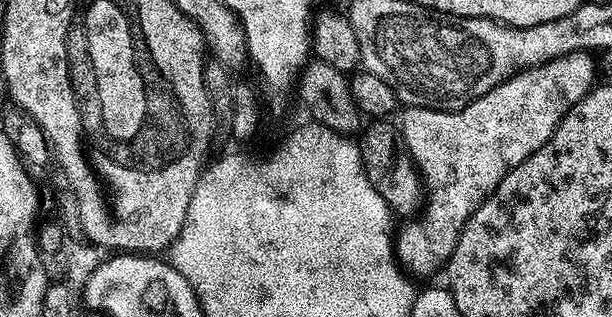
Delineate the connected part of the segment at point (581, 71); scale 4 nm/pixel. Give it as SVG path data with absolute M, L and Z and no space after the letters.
M578 51L557 57L540 67L518 71L460 111L434 111L428 107L409 106L402 108L403 120L398 127L401 143L409 159L411 154L410 162L417 168L425 184L427 211L420 223L411 223L403 232L398 232L395 251L404 268L413 275L431 275L438 267L440 270L446 264L465 221L469 221L471 214L493 194L513 167L521 165L521 161L537 153L537 149L541 149L541 145L553 137L557 125L566 117L569 108L577 105L577 101L585 98L592 87L596 86L594 58L594 54Z

